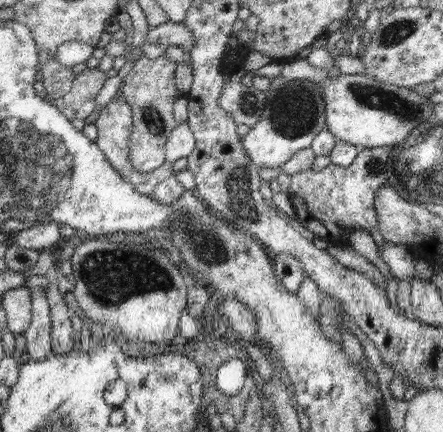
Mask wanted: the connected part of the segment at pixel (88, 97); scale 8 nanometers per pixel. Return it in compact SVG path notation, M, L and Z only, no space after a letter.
M86 67L76 75L69 95L62 96L60 99L51 98L45 91L41 80L37 82L36 87L38 94L44 100L49 104L56 105L70 120L74 118L86 120L94 112L94 109L98 108L96 95L100 92L106 79L105 72L98 68Z

